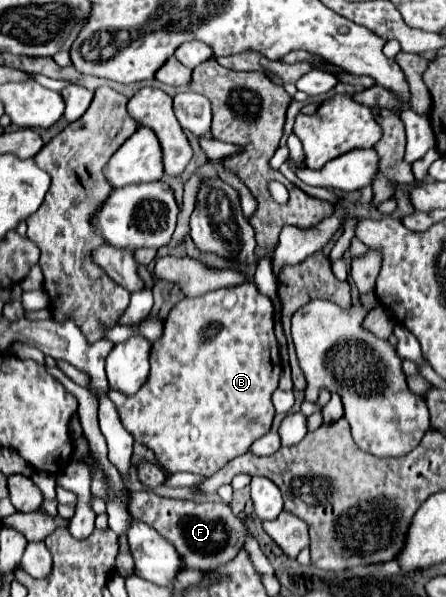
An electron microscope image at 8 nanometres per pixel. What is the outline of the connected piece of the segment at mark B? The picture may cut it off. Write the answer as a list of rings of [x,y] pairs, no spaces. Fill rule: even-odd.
[[[243,283],[243,285],[235,285],[235,287],[223,287],[223,289],[217,289],[217,291],[209,291],[209,293],[199,295],[199,297],[185,297],[183,301],[179,301],[169,311],[169,315],[167,315],[167,319],[163,323],[163,335],[153,343],[149,381],[135,395],[125,395],[125,393],[119,393],[119,391],[109,391],[109,399],[115,403],[117,411],[119,411],[119,417],[123,421],[123,427],[133,435],[133,439],[137,443],[145,445],[147,449],[151,449],[155,453],[159,465],[167,473],[185,471],[185,473],[209,477],[209,475],[217,473],[221,467],[225,467],[231,459],[249,453],[249,447],[253,445],[253,441],[257,441],[259,437],[263,437],[265,433],[269,433],[269,429],[273,425],[273,417],[275,417],[271,395],[277,389],[279,375],[281,375],[281,357],[279,357],[277,339],[275,339],[275,333],[273,333],[273,303],[271,303],[271,299],[263,297],[255,289],[255,285]]]

